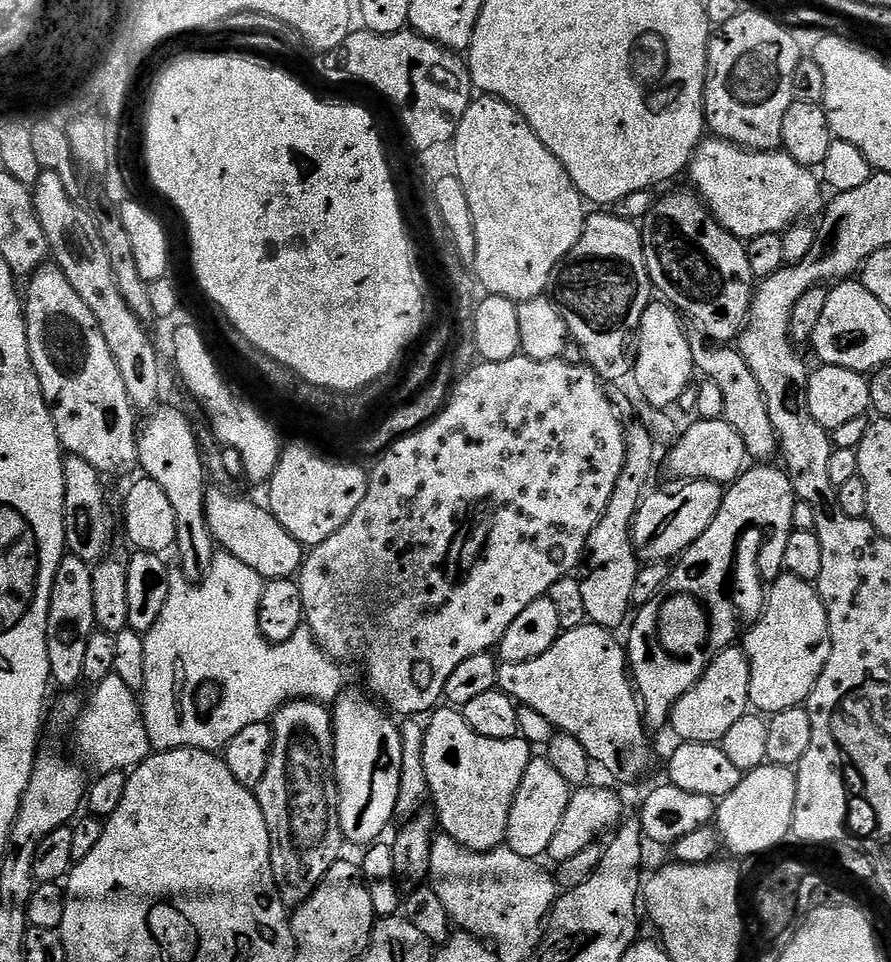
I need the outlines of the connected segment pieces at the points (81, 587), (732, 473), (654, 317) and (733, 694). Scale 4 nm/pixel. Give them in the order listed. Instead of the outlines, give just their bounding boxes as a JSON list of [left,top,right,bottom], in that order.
[[48,554,97,690],[668,419,750,486],[634,298,697,410],[670,646,750,744]]

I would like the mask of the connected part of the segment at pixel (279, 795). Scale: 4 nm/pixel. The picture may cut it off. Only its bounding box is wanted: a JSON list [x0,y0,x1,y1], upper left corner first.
[254,700,346,905]

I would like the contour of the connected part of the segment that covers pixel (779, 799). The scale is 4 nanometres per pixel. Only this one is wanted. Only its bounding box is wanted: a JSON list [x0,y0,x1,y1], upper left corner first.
[715,762,796,856]

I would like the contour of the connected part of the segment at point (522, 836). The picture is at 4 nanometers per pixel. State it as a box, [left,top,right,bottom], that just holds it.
[504,759,573,861]

